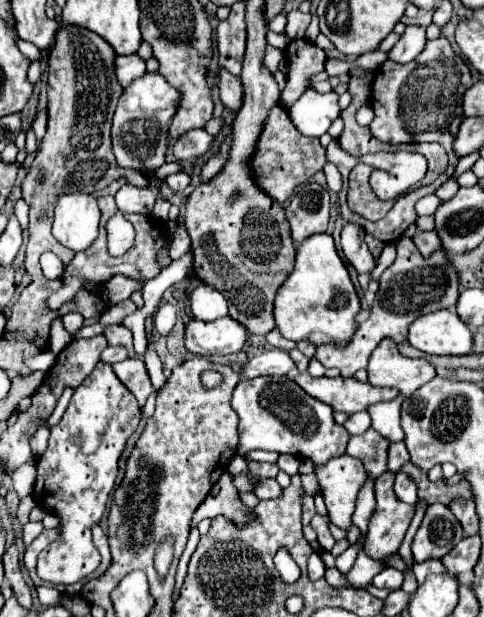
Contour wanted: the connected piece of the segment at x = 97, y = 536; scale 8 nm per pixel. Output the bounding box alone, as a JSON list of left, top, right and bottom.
[80,525,111,588]

